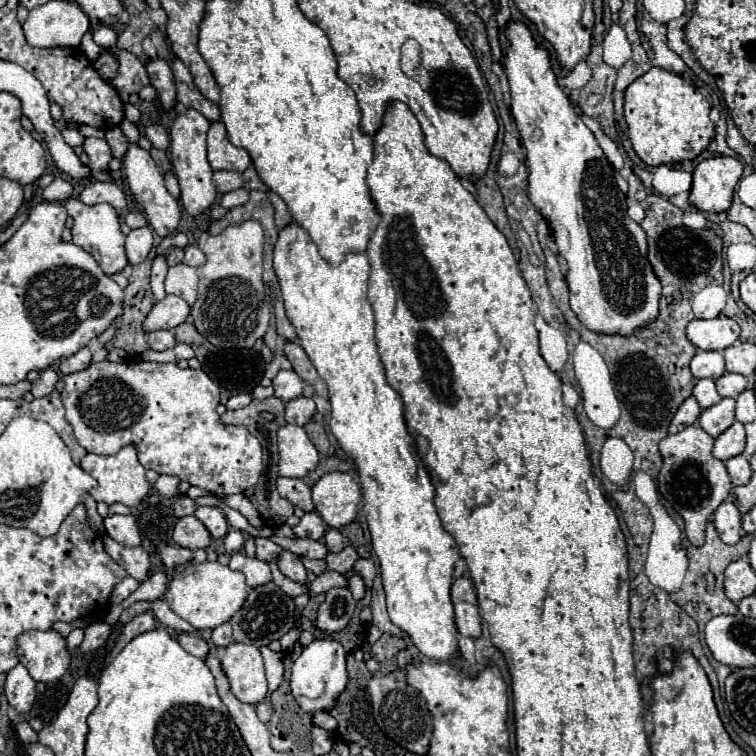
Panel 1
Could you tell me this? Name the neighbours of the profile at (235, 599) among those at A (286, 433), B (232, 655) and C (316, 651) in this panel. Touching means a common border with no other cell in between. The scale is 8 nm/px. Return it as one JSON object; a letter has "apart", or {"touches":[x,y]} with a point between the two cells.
{"A":"apart","B":"apart","C":"apart"}

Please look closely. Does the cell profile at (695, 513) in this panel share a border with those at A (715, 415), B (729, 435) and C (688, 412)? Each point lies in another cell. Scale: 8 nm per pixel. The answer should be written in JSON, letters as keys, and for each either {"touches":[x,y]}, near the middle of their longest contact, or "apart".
{"A":{"touches":[704,430]},"B":{"touches":[712,452]},"C":{"touches":[682,430]}}

